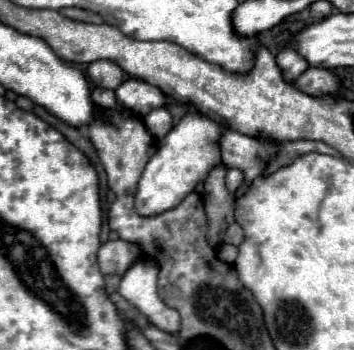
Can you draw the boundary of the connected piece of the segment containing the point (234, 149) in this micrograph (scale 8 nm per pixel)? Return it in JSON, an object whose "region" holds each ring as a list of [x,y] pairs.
{"region":[[[227,130],[221,138],[221,154],[227,168],[237,168],[243,172],[243,184],[235,192],[235,196],[241,198],[249,190],[249,184],[263,174],[269,160],[277,156],[277,144]]]}

